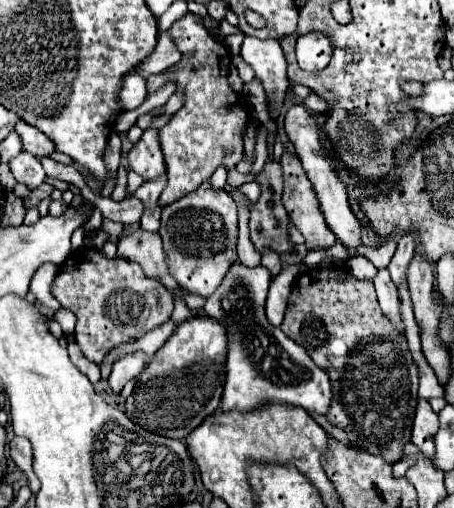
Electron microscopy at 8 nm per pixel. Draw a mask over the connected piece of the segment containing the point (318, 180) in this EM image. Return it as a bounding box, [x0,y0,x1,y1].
[285,106,363,258]

